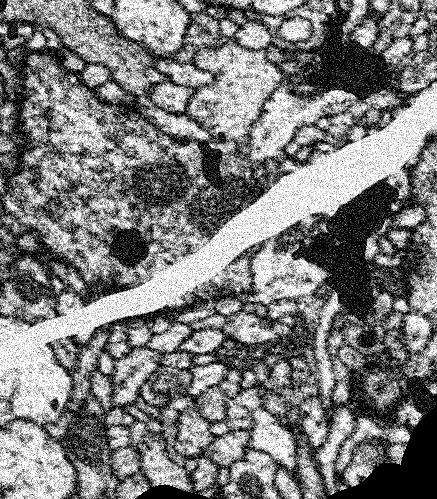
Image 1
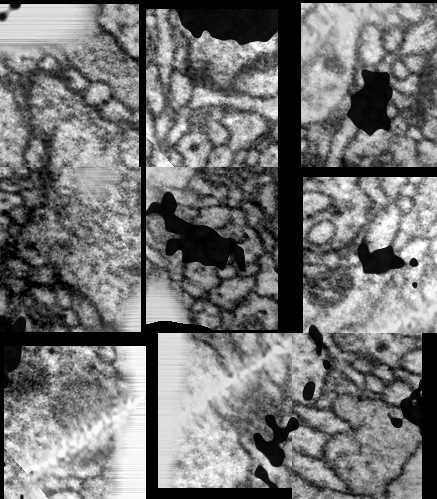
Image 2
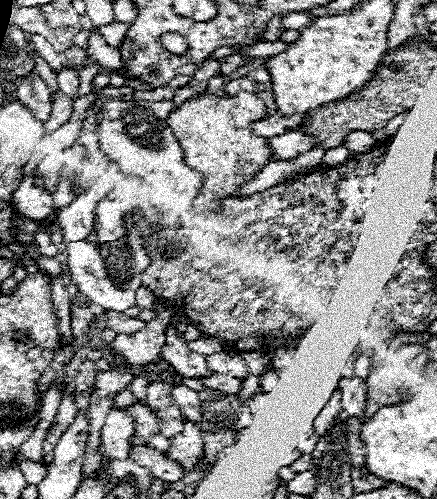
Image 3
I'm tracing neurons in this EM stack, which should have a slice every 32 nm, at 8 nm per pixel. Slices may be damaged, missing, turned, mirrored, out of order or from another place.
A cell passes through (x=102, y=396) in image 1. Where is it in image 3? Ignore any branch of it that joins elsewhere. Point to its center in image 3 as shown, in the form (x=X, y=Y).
(x=324, y=421)

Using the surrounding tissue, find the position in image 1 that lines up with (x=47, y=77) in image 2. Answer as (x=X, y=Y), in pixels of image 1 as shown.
(x=38, y=56)

